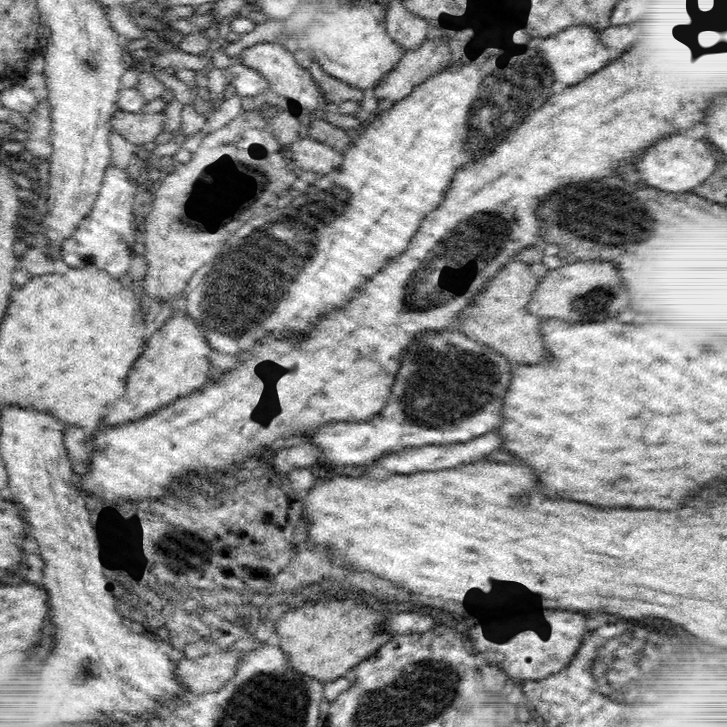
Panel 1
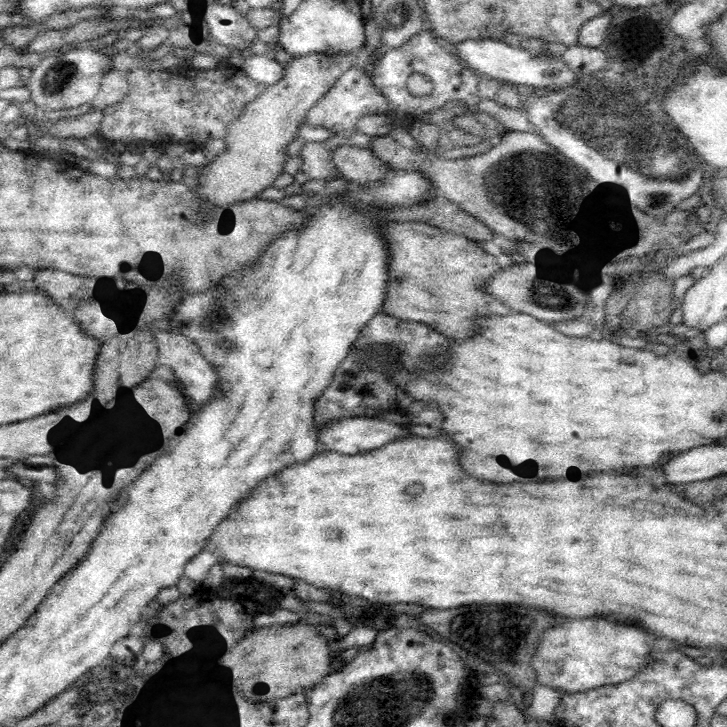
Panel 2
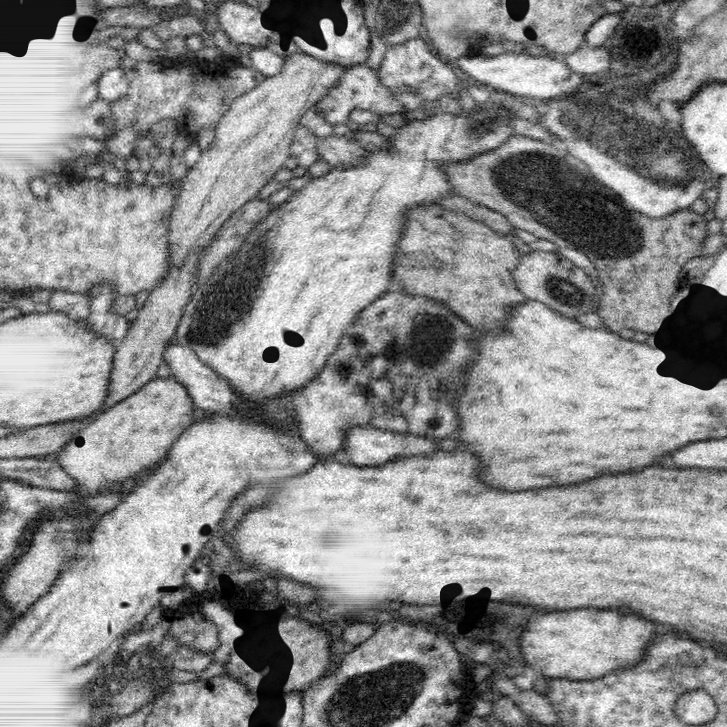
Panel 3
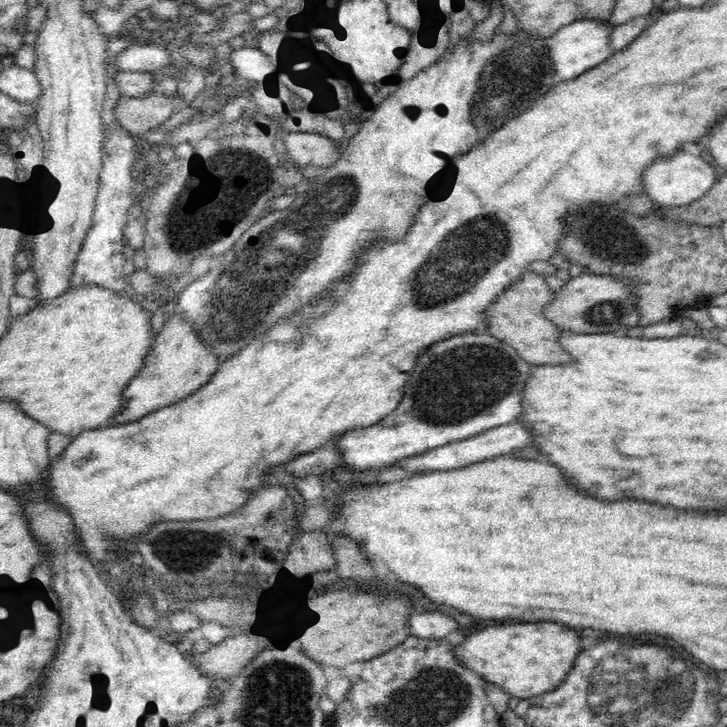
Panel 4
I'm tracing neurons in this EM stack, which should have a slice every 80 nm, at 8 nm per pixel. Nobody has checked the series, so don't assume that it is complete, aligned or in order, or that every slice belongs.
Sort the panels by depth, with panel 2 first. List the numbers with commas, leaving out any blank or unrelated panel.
2, 3, 1, 4

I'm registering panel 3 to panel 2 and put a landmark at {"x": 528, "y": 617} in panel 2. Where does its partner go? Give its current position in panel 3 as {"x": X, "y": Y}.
{"x": 527, "y": 608}

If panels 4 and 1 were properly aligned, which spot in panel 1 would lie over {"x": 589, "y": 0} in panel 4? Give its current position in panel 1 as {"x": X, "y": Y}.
{"x": 593, "y": 0}

